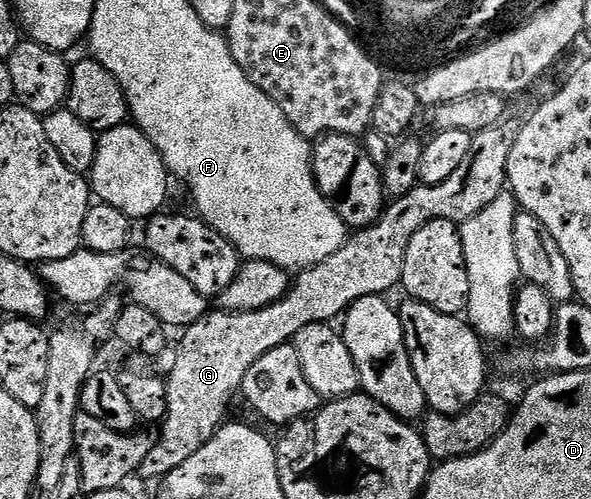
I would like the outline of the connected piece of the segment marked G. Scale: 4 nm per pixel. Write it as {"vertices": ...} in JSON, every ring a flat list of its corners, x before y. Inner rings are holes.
{"vertices":[[496,126,494,128,487,128,483,132,474,133,473,139,471,141,471,156,465,161,461,162,461,166,457,166,457,170,453,172,453,178,449,178,445,182,440,184,424,184,420,183,418,186,411,189,410,192,407,192,405,195,398,198,392,199,390,201,389,207,384,211,383,215,379,217,379,221,376,224,371,225,370,228,360,228,354,234,348,235,346,244,341,246,341,250,337,250,337,254,333,254,329,258,325,258,325,262,320,264,314,264,311,268,304,268,298,273,299,276,294,277,293,283,290,285,290,288,287,291,287,294,282,297,282,299,277,302,273,302,269,306,265,306,261,310,253,310,252,312,228,312,226,310,215,310,208,311,207,315,202,316,197,322,188,324,185,331,182,333,183,341,179,344,179,353,175,356,175,365,171,368,171,373,166,373,165,379,167,382,167,401,169,402,169,410,167,411,167,416,161,422,161,427,158,429,159,432,159,441,152,443,148,450,148,453,145,456,145,460,141,462,139,467,138,475,140,477,144,476,147,480,155,480,154,482,162,481,163,477,167,476,173,470,177,470,177,466,185,466,185,461,188,458,193,458,193,454,197,454,197,450,201,450,201,446,205,446,205,442,209,442,209,438,213,438,213,434,217,434,217,430,222,428,225,423,225,417,223,415,227,412,227,407,231,404,231,399,234,396,237,396,237,393,242,389,243,379,245,374,249,374,249,370,253,366,253,362,257,362,257,358,261,358,265,354,269,354,269,350,273,350,277,346,282,344,289,344,294,341,295,335,298,334,301,330,305,330,305,326,310,324,326,324,328,322,334,321,334,316,336,318,342,317,346,313,347,309,351,305,356,304,361,298,366,296,383,296,387,294,387,291,390,290,394,284,398,285,403,279,403,267,405,266,405,250,409,250,409,242,413,238,413,234,417,234,417,230,421,230,421,226,425,226,431,220,454,220,456,222,462,222,473,218,477,214,481,214,481,210,485,210,487,206,498,196,501,195,503,191,508,187,507,182,507,167,509,166,509,154,513,150,513,142,515,141,514,135,502,132,502,127]]}

